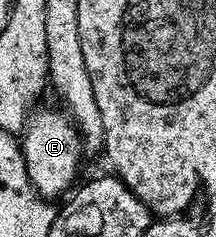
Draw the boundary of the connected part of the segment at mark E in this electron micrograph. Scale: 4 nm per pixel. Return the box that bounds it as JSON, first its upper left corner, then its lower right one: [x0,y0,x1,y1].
[22,107,82,195]

